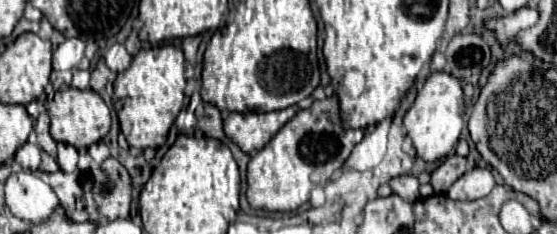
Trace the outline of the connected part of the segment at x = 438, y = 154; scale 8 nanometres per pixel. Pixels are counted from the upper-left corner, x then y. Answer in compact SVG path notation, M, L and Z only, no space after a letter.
M433 72L423 88L417 92L413 106L407 110L403 124L407 128L407 136L413 140L413 148L417 156L425 162L435 162L445 158L455 144L459 142L459 134L463 128L463 88L461 82L445 72Z

